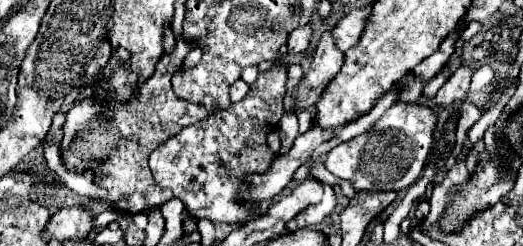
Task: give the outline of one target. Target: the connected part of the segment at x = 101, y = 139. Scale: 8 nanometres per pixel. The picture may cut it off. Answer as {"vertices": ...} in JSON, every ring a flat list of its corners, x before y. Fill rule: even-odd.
{"vertices":[[184,35,176,39,176,49,172,55,160,57,156,63,154,75,140,87,140,93,130,105,108,105,102,107,94,99,84,99,76,103,64,123,64,137,60,143,62,159,66,167,76,167,74,171,82,171,92,167,96,171,104,171,104,187,108,189,108,201,116,207,120,215,136,215,140,211,150,211,152,207,160,207,172,199,170,189,162,189,156,185,148,157,168,137,180,133,182,127,194,125,208,117,208,111,200,105,192,105,174,95,170,87,170,79,180,71,182,59,190,53,192,43]]}

